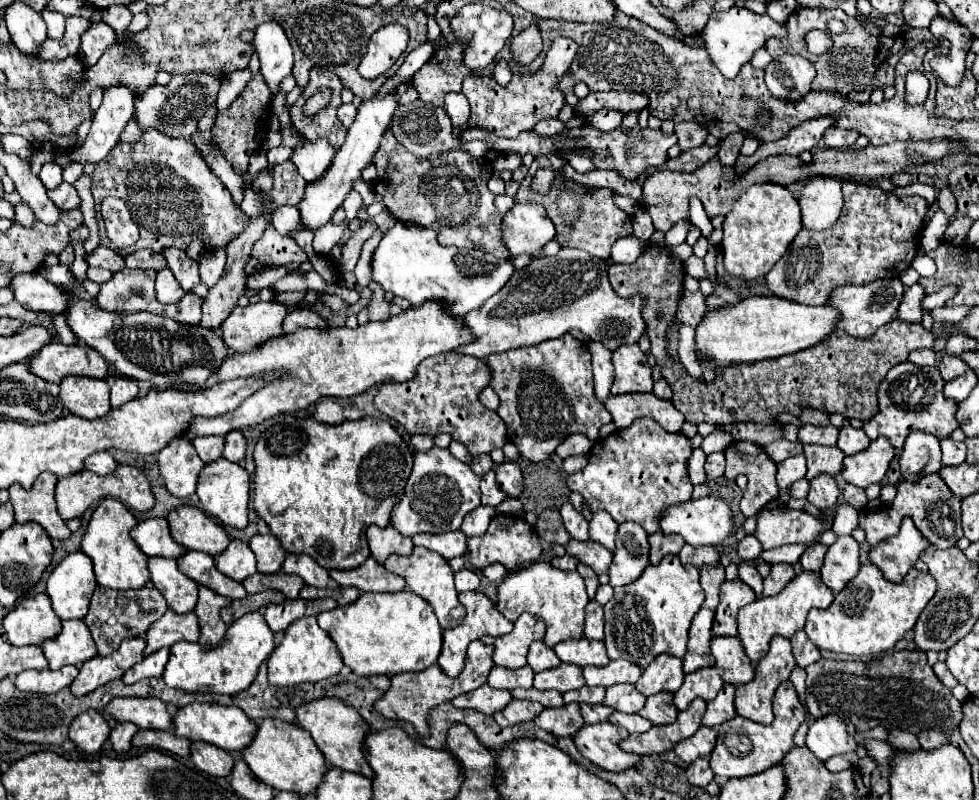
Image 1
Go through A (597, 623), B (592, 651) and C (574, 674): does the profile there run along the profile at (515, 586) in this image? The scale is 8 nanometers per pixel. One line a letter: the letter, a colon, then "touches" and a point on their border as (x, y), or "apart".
A: touches (584, 617)
B: touches (567, 639)
C: apart

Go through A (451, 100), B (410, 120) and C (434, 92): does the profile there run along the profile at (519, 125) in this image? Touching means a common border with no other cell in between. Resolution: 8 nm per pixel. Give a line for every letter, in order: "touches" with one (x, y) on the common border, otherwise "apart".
A: touches (469, 110)
B: touches (454, 134)
C: touches (462, 82)

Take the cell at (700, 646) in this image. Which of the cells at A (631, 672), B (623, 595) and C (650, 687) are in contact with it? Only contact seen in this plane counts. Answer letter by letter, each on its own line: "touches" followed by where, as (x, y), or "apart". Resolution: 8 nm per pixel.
A: apart
B: touches (689, 631)
C: touches (682, 667)

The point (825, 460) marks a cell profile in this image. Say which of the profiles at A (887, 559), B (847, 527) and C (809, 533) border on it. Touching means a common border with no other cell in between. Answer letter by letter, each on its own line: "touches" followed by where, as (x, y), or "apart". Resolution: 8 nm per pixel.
A: apart
B: apart
C: apart

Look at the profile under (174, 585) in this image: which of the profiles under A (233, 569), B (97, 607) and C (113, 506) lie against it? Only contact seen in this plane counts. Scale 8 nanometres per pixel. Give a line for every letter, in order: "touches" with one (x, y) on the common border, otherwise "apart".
A: apart
B: touches (160, 593)
C: touches (148, 570)

